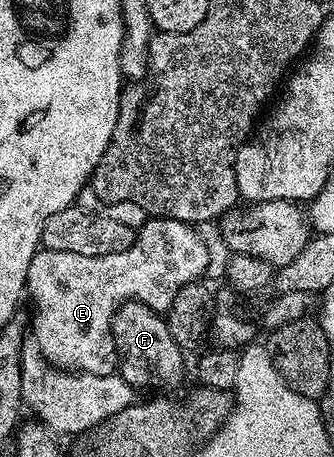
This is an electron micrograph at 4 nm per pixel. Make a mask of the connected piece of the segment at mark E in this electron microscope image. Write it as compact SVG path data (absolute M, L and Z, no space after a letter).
M157 217L147 218L141 227L137 228L134 243L128 250L120 253L108 253L100 257L84 257L80 253L64 253L63 251L48 251L39 249L32 257L32 265L28 265L28 277L26 278L25 294L28 299L34 302L34 315L32 311L32 339L37 343L38 348L44 353L47 361L55 367L61 367L63 371L83 371L89 375L112 375L119 370L118 350L114 344L114 338L110 332L110 326L114 320L114 315L123 303L137 301L148 305L153 311L165 313L169 311L172 301L176 301L176 293L184 289L184 285L199 282L203 278L202 274L206 271L206 266L210 263L210 251L206 248L206 243L197 235L195 228L188 223L181 223L175 219L160 219Z

